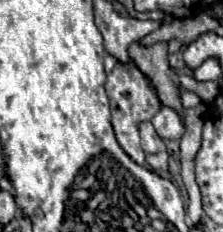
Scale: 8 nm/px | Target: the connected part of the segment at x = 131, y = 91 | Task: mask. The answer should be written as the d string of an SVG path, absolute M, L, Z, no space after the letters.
M116 63L114 71L108 75L106 81L106 93L110 97L110 111L112 111L112 127L116 133L116 139L120 143L120 147L128 153L128 157L138 163L144 165L144 151L140 147L140 137L138 137L138 123L148 121L154 117L154 113L162 107L160 101L156 99L156 93L152 93L152 87L148 85L148 81L144 81L144 75L134 67L124 67L120 63Z

